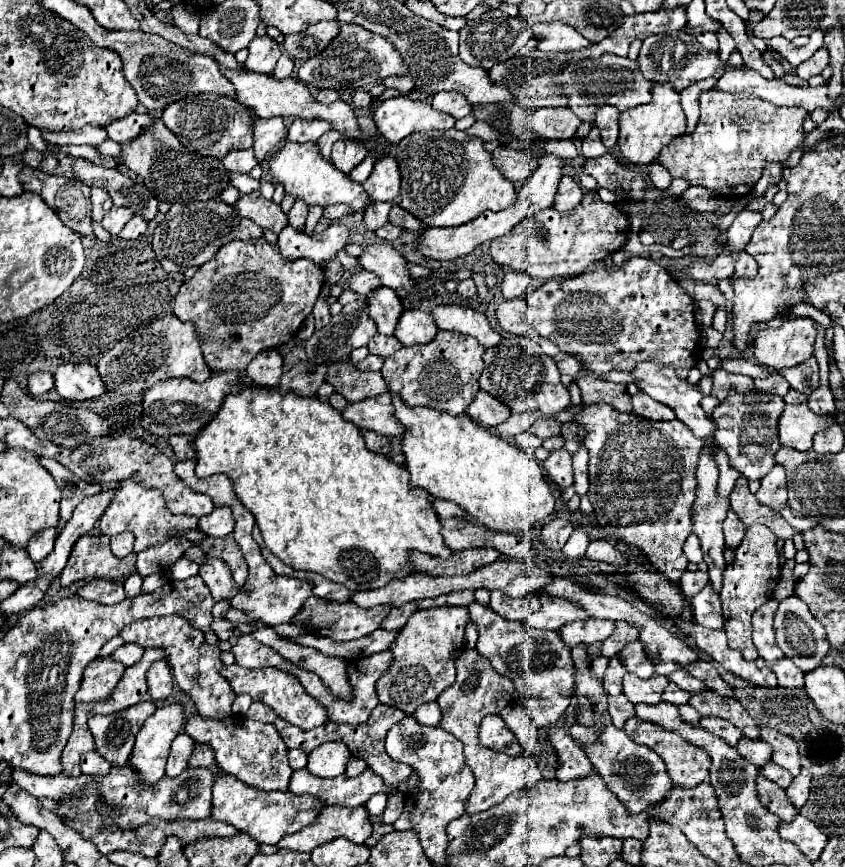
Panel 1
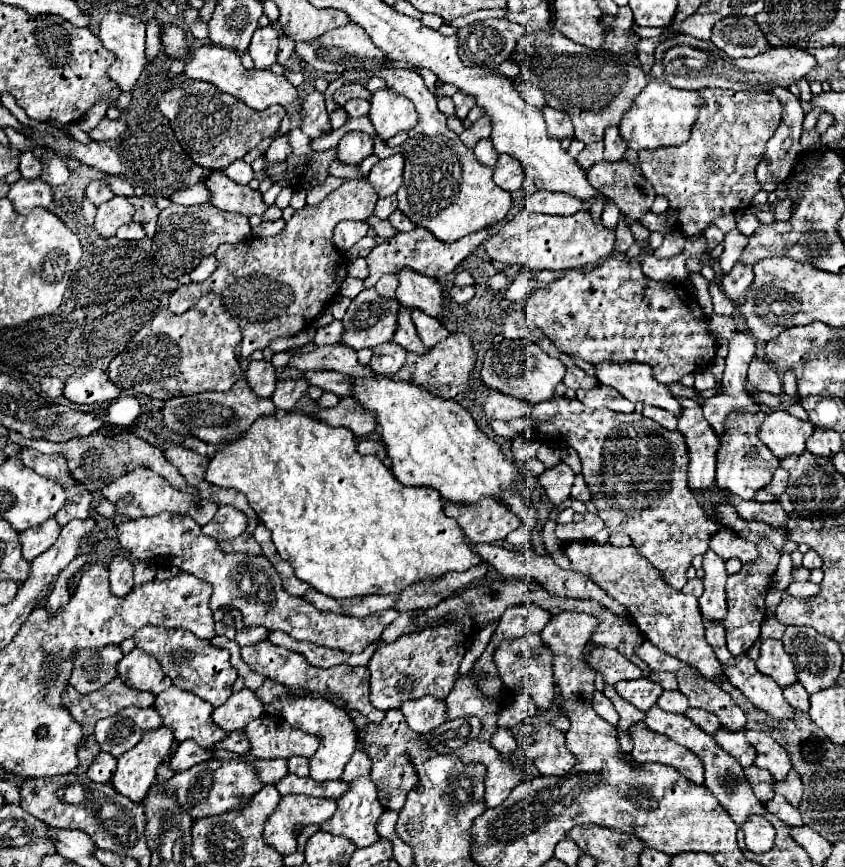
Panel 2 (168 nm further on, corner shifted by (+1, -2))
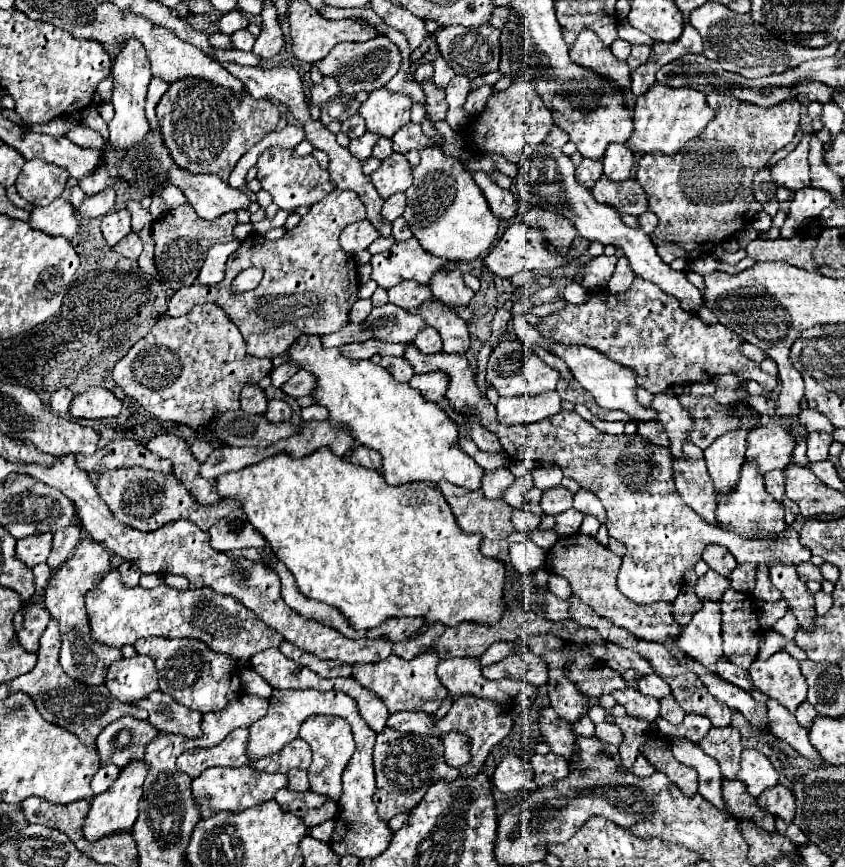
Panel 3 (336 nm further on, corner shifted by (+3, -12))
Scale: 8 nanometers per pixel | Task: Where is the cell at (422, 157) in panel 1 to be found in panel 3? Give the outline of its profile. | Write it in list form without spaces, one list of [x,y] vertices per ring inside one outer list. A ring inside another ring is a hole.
[[[428,146],[418,152],[420,164],[412,168],[414,184],[406,190],[404,220],[422,248],[444,260],[474,260],[490,248],[500,228],[500,218],[492,214],[480,186],[464,164],[446,156],[442,148]]]

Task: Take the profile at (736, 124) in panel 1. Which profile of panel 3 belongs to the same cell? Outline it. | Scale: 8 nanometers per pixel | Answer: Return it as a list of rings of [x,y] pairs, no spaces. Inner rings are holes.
[[[709,94],[707,104],[716,110],[716,118],[704,128],[698,140],[690,140],[678,156],[658,156],[658,152],[654,152],[654,156],[644,156],[636,170],[636,180],[648,196],[650,212],[660,218],[658,228],[652,234],[652,242],[666,264],[674,258],[694,260],[706,256],[714,244],[734,236],[752,222],[754,214],[762,208],[752,194],[752,172],[762,168],[776,150],[782,150],[794,138],[800,122],[800,104],[796,100],[782,102],[772,108],[760,108],[728,95]]]

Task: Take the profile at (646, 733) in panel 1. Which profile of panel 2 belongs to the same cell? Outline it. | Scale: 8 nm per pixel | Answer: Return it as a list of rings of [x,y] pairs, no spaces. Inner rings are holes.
[[[638,722],[630,728],[630,738],[634,742],[632,758],[636,762],[640,762],[640,764],[660,762],[660,764],[676,768],[684,778],[688,778],[694,784],[704,782],[704,766],[702,766],[700,758],[696,758],[696,754],[692,754],[684,746],[672,742],[670,738],[664,738],[664,736],[648,730],[648,726],[644,726],[644,722]]]

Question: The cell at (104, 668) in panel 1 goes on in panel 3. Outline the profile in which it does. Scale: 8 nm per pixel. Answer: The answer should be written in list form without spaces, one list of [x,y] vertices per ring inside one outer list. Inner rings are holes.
[[[84,538],[80,546],[74,550],[74,556],[58,568],[58,572],[50,578],[46,590],[44,590],[44,604],[48,612],[58,618],[62,628],[62,650],[60,650],[60,666],[64,672],[78,682],[100,686],[104,684],[106,670],[114,660],[122,658],[122,652],[118,648],[110,648],[106,644],[94,644],[90,640],[88,632],[88,616],[84,610],[84,596],[88,588],[94,588],[102,576],[110,572],[110,554],[106,548],[100,546],[100,542],[92,538]]]

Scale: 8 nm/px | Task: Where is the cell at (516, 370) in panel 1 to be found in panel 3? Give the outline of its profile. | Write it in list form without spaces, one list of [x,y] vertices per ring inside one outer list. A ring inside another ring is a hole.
[[[506,340],[492,350],[486,380],[498,390],[498,396],[542,396],[546,392],[556,390],[558,370],[546,366],[532,350],[524,348],[520,340]]]

